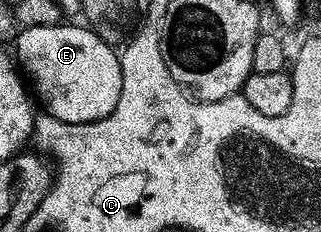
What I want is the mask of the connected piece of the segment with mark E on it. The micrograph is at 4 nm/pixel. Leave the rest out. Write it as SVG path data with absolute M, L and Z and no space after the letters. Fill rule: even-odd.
M61 21L61 22L56 23L54 25L40 25L39 27L23 27L23 28L21 28L21 30L18 31L18 33L19 33L19 35L18 35L18 55L16 54L17 62L20 64L21 70L23 72L25 72L25 74L28 76L28 79L29 79L28 74L30 74L31 80L29 79L29 82L32 84L32 87L33 87L32 82L34 82L34 87L36 90L38 90L38 95L40 98L42 98L43 105L46 106L43 108L45 108L45 110L47 112L49 112L49 114L56 116L60 121L64 121L65 123L91 123L92 121L100 121L101 119L106 119L108 117L108 113L112 113L112 109L116 109L116 101L120 101L120 85L122 84L122 70L120 69L120 61L118 60L119 52L117 50L115 50L115 48L113 46L111 46L111 44L107 43L106 40L102 39L98 35L97 31L91 29L89 26L81 25L82 27L69 27L69 25L67 23L68 22L66 22L66 21Z

